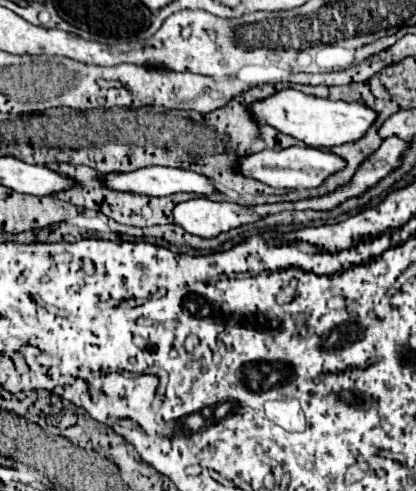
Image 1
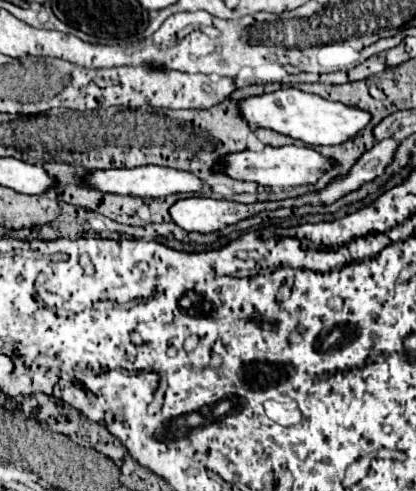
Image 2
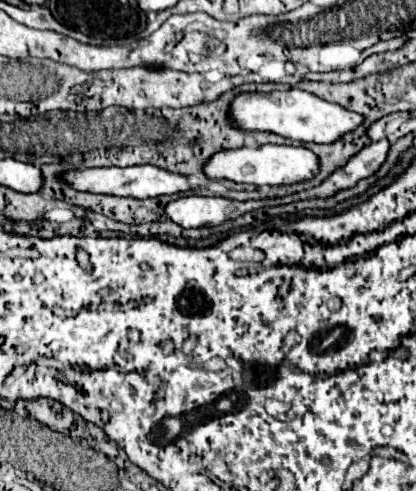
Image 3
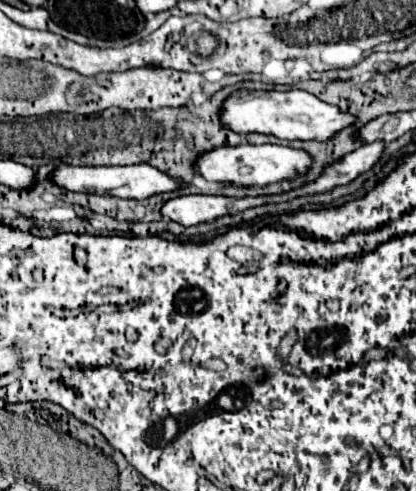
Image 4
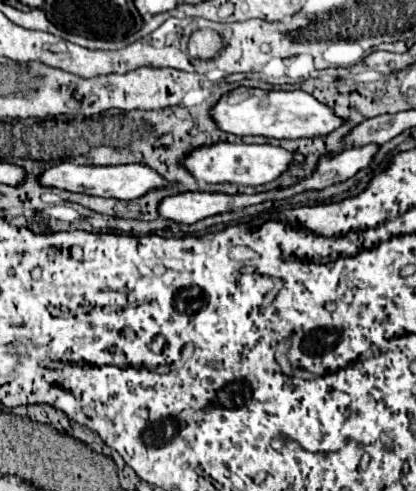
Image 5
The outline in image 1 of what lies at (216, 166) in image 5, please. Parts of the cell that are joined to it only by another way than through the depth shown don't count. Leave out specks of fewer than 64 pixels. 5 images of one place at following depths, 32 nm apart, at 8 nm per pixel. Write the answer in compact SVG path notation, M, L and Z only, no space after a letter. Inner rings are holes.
M266 148L262 152L254 152L252 156L240 160L240 172L244 178L258 180L262 184L268 184L272 188L316 188L322 184L322 180L328 176L328 172L340 168L340 160L334 156L324 154L322 150L312 150L312 148L282 148L282 150L272 150Z

